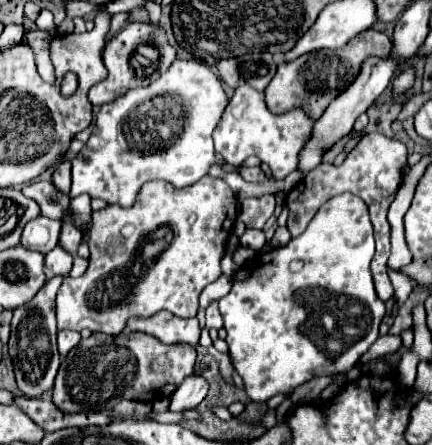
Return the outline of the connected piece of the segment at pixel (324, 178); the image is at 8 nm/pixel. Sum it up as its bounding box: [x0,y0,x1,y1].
[286,132,408,302]

